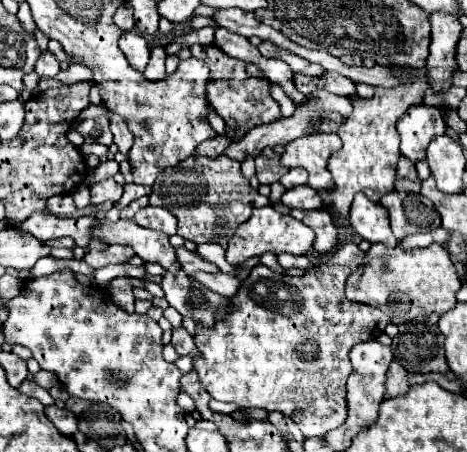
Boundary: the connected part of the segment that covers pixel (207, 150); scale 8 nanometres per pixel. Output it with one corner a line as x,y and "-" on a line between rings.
217,135
209,141
203,141
197,149
195,149
195,155
207,155
207,157
219,157
225,153
225,149
231,145
231,137
229,135

